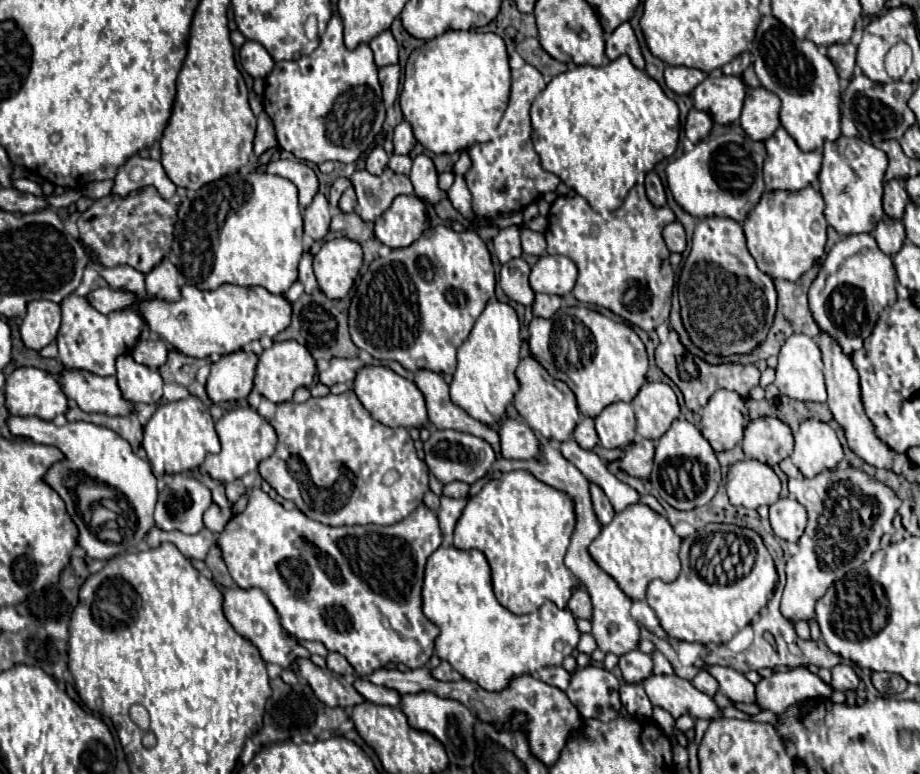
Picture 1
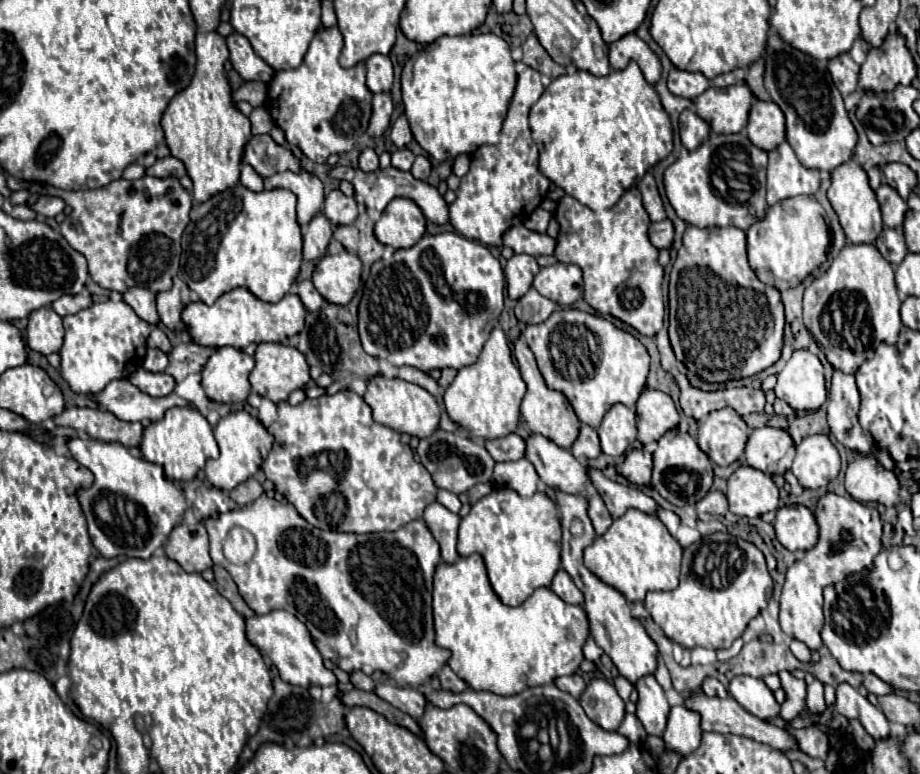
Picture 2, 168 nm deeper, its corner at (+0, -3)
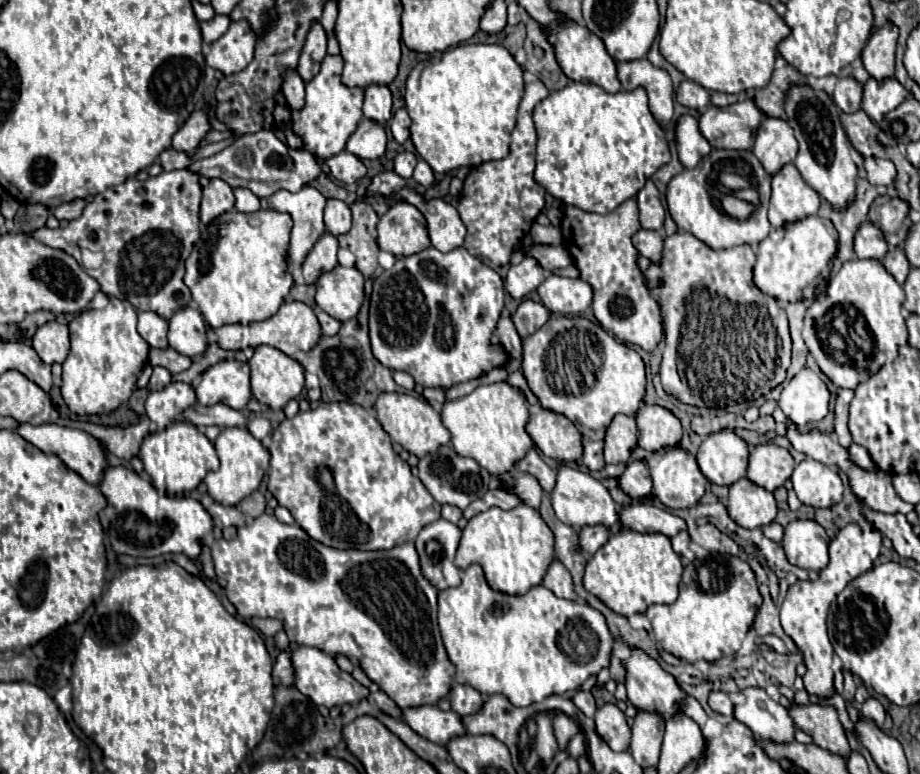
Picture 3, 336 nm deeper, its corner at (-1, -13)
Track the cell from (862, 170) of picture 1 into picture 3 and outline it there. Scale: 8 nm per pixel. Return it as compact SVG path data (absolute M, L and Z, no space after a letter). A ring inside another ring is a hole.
M864 221L856 235L854 235L854 253L858 259L882 259L888 251L888 245L886 245L886 239L882 235L882 231L870 223L870 221Z

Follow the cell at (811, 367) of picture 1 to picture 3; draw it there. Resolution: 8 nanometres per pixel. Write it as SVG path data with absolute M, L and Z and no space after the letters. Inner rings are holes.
M806 367L784 385L778 405L794 423L806 425L828 415L828 401L830 393L824 381Z

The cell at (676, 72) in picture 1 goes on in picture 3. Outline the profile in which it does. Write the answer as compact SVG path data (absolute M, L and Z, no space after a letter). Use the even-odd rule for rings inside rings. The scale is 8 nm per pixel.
M684 79L676 91L676 101L702 113L710 105L710 91L690 79Z

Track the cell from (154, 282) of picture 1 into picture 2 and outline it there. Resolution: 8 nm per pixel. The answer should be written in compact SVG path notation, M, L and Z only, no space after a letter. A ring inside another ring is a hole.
M175 277L169 291L157 293L157 309L163 325L171 331L187 331L187 325L181 321L181 313L191 301L191 289L179 277Z

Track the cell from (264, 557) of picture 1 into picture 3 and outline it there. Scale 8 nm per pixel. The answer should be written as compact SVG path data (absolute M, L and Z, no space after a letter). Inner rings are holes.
M262 513L250 525L240 527L236 539L212 539L210 549L216 575L226 579L226 597L240 617L278 619L290 641L318 647L332 657L346 655L398 707L436 705L442 697L448 697L454 665L442 647L436 623L438 589L426 581L414 543L408 541L382 551L334 549L314 541L302 527L284 525L276 515Z

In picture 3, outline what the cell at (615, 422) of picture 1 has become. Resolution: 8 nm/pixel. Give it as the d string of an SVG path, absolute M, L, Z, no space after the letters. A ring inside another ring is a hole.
M616 415L604 439L606 463L610 465L626 463L634 447L636 447L636 421L628 415Z

